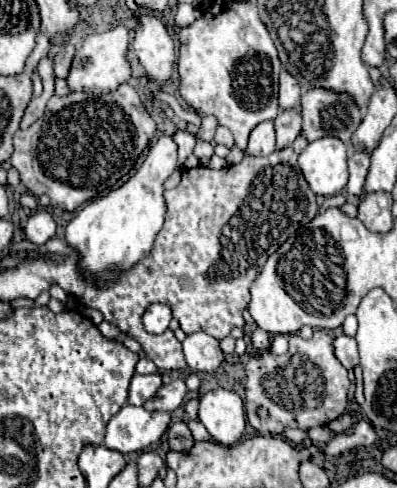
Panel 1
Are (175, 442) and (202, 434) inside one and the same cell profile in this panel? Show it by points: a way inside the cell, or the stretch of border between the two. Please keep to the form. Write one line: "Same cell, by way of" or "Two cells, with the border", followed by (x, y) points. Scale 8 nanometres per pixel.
Two cells, with the border (186, 421), (196, 443)

